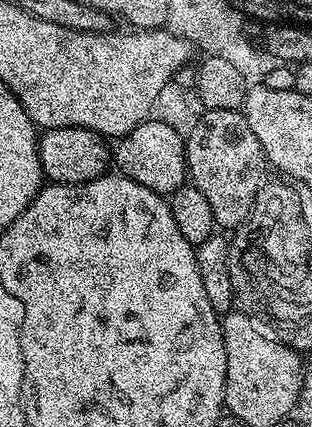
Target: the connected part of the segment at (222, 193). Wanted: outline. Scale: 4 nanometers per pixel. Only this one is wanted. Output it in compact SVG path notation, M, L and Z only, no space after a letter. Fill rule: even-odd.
M206 109L198 113L198 121L189 126L190 134L185 134L186 171L189 184L196 187L212 203L212 215L215 226L234 229L246 216L251 216L254 200L263 188L262 176L267 176L268 162L266 152L256 139L256 131L248 127L248 119L236 109Z

